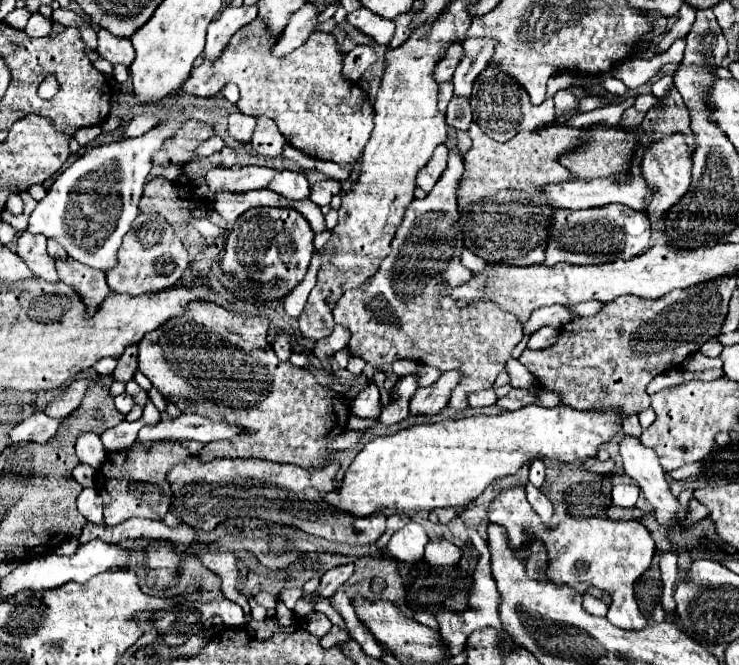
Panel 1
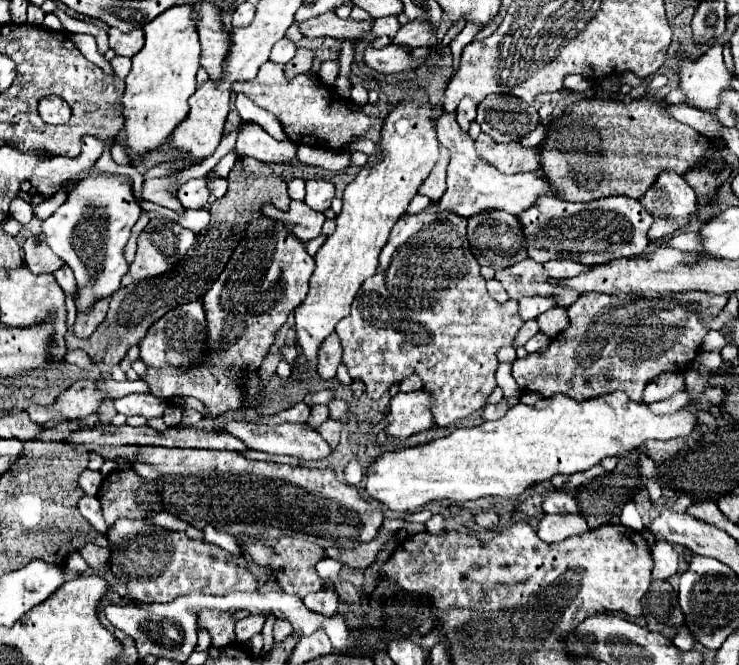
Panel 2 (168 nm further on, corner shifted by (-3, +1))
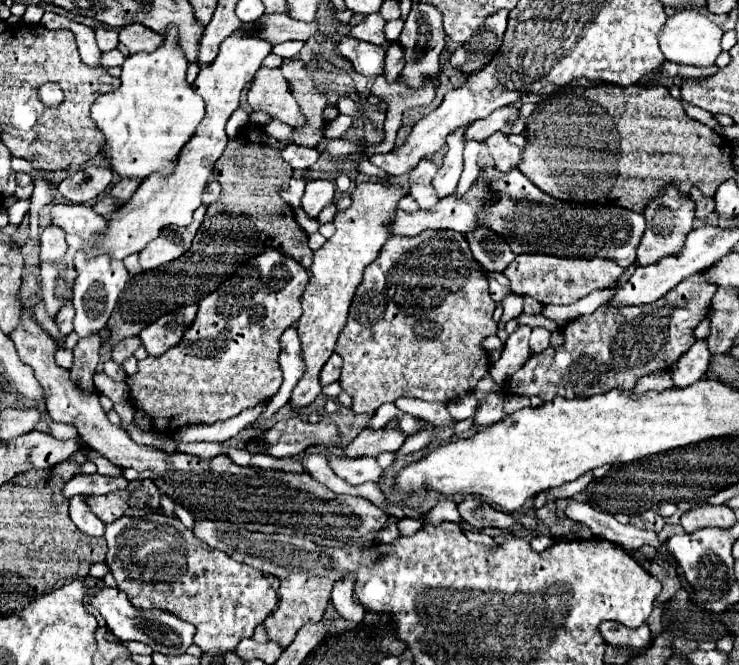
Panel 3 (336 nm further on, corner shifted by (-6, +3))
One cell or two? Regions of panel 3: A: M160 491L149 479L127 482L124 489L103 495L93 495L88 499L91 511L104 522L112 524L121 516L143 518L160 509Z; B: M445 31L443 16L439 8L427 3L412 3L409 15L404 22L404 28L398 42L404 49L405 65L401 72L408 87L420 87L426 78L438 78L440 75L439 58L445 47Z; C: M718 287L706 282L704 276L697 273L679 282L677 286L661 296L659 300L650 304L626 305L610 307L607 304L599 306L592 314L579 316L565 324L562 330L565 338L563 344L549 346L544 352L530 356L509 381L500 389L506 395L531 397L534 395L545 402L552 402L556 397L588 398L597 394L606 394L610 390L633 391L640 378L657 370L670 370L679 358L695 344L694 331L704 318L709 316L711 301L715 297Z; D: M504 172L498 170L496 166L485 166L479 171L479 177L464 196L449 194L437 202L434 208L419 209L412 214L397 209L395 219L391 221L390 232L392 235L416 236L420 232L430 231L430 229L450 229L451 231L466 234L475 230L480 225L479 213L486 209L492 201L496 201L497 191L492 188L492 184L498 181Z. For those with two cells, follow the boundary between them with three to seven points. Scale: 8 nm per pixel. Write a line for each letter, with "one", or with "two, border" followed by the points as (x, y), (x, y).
A: one
B: one
C: one
D: one

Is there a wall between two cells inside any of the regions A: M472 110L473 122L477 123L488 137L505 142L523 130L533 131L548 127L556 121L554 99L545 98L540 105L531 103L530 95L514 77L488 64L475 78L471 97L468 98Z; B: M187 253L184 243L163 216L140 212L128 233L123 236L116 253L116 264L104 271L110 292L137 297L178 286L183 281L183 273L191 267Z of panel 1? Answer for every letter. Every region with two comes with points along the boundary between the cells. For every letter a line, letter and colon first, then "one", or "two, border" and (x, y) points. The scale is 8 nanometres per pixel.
A: one
B: one

